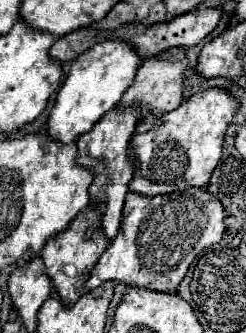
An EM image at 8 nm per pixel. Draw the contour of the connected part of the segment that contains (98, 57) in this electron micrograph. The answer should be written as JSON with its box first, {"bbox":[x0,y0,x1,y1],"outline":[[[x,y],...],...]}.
{"bbox":[46,40,140,144],"outline":[[[106,40],[96,44],[92,50],[86,50],[72,62],[70,74],[62,88],[58,90],[56,104],[48,114],[46,132],[52,134],[52,138],[60,144],[72,144],[82,136],[84,132],[92,130],[92,126],[116,104],[120,102],[124,90],[134,82],[136,70],[140,66],[140,60],[136,60],[136,54],[124,46],[120,40]]]}

